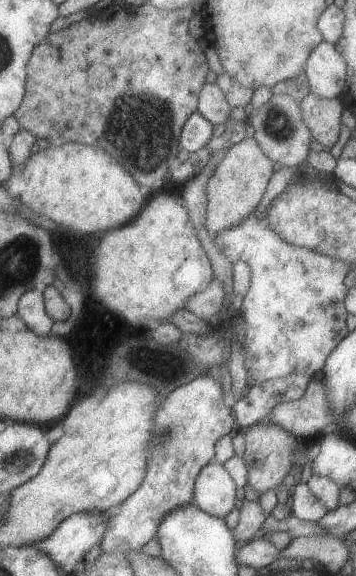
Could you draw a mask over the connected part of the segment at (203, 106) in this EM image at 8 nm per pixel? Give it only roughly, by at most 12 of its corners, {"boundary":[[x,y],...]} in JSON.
{"boundary":[[206,82],[197,111],[212,126],[226,124],[232,107],[216,83]]}

